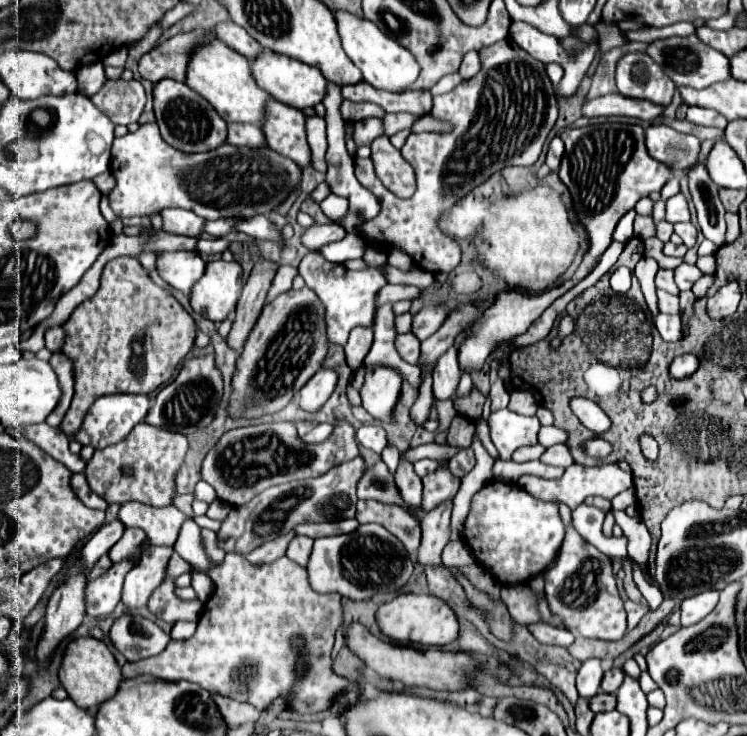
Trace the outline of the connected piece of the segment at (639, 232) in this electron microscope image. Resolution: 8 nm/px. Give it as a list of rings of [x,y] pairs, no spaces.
[[[635,217],[635,237],[641,237],[643,241],[649,237],[655,237],[655,223],[651,217]]]

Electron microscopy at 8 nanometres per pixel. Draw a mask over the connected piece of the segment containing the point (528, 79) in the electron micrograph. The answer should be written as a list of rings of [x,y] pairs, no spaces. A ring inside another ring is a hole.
[[[513,39],[497,41],[485,49],[479,49],[479,57],[481,57],[481,71],[475,77],[471,77],[469,81],[463,81],[453,91],[435,97],[433,101],[431,113],[439,119],[449,119],[455,125],[453,133],[449,135],[413,133],[407,137],[401,149],[405,161],[411,163],[417,175],[417,191],[411,199],[399,199],[391,191],[387,191],[383,183],[377,179],[371,159],[355,157],[355,177],[363,187],[373,191],[381,199],[381,213],[373,221],[367,221],[365,225],[361,225],[361,235],[367,239],[376,238],[380,244],[395,247],[407,253],[415,265],[431,273],[445,273],[445,271],[451,273],[461,261],[459,243],[439,229],[441,215],[447,213],[461,197],[465,197],[469,191],[485,183],[493,173],[505,169],[507,165],[531,167],[539,159],[543,151],[543,143],[557,121],[557,97],[555,97],[553,83],[545,73],[545,63],[533,59]]]

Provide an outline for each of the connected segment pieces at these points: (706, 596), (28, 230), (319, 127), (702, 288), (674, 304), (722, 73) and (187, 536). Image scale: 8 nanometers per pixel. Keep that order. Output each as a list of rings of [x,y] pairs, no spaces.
[[[705,591],[699,595],[693,595],[681,603],[681,625],[693,625],[699,623],[703,617],[707,617],[719,601],[719,591]]]
[[[17,219],[9,227],[9,233],[13,235],[15,241],[27,241],[27,239],[35,237],[37,225],[33,221],[27,221],[27,219]]]
[[[317,115],[307,117],[307,141],[309,141],[309,149],[311,149],[311,157],[313,157],[313,169],[325,173],[327,171],[327,163],[325,163],[325,155],[327,151],[327,135],[325,119]]]
[[[703,275],[703,277],[693,285],[695,297],[705,297],[705,295],[707,295],[707,289],[713,285],[713,281],[715,281],[713,275]]]
[[[657,289],[657,305],[661,313],[679,313],[679,297],[663,289]]]
[[[691,35],[691,37],[669,37],[669,39],[653,41],[649,45],[647,53],[649,53],[649,57],[653,57],[663,67],[663,71],[673,79],[673,83],[677,87],[705,89],[705,87],[709,87],[713,83],[731,79],[729,59],[721,51],[705,45],[697,35]]]
[[[185,519],[185,523],[179,529],[179,537],[175,541],[175,551],[189,563],[197,565],[197,567],[207,567],[207,559],[205,559],[205,551],[201,547],[201,537],[199,537],[199,527],[193,519]]]

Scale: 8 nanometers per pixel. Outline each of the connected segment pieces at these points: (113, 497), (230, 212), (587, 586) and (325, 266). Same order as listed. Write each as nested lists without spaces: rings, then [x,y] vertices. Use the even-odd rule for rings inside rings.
[[[147,423],[135,425],[133,431],[119,441],[117,445],[105,447],[101,451],[93,453],[93,459],[85,467],[85,477],[89,483],[89,489],[103,497],[107,503],[127,503],[127,501],[139,501],[145,505],[171,505],[173,497],[173,477],[179,465],[183,463],[183,457],[187,453],[187,437],[181,433],[173,433],[167,429],[157,429]],[[129,465],[133,467],[133,475],[125,477],[121,473],[121,467]]]
[[[145,123],[135,133],[127,133],[125,137],[113,141],[111,173],[117,181],[113,195],[121,199],[121,205],[129,207],[125,209],[129,215],[151,215],[159,213],[165,207],[181,207],[213,221],[227,217],[251,219],[255,215],[269,215],[301,183],[301,167],[295,161],[289,161],[289,157],[273,153],[273,149],[269,149],[267,145],[263,145],[261,149],[245,149],[223,143],[213,151],[189,155],[167,145],[159,135],[157,123]]]
[[[573,527],[567,529],[557,565],[545,575],[545,597],[549,593],[549,611],[561,617],[561,623],[575,635],[591,639],[621,639],[627,631],[625,609],[619,597],[611,559],[587,543]]]
[[[313,251],[303,257],[299,263],[299,275],[305,279],[307,285],[313,287],[313,291],[319,295],[323,305],[327,307],[327,335],[331,343],[345,345],[347,335],[351,329],[358,325],[372,327],[375,311],[375,297],[383,285],[387,285],[385,269],[383,267],[373,267],[373,269],[361,269],[361,271],[349,271],[343,265],[325,261],[325,257],[319,251]]]

